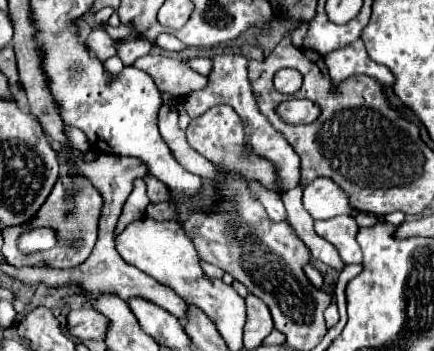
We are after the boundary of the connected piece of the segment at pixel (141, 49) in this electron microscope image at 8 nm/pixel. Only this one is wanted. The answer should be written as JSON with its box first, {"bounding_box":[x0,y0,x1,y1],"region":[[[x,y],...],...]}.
{"bounding_box":[114,39,154,65],"region":[[[136,39],[136,41],[114,41],[116,45],[116,55],[122,59],[124,65],[132,65],[138,57],[146,55],[152,51],[154,43],[148,45],[144,39]]]}

